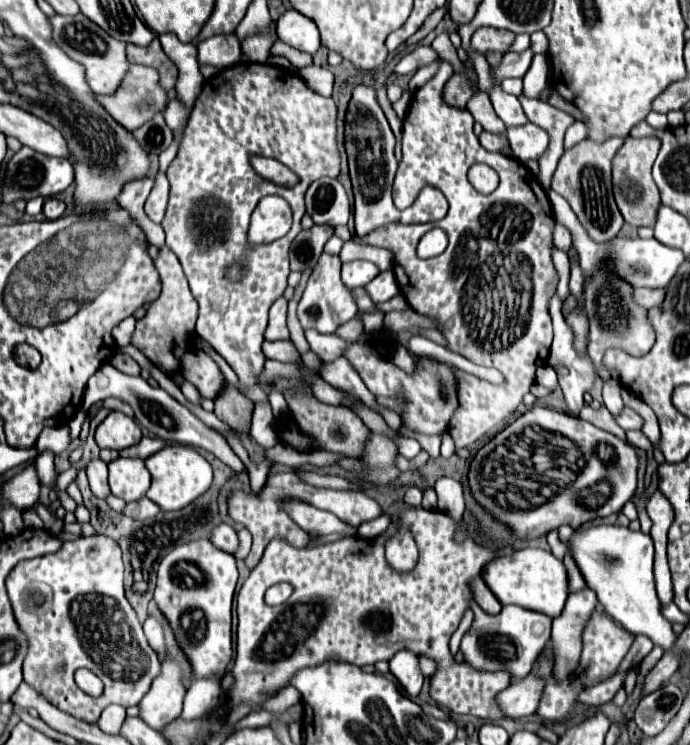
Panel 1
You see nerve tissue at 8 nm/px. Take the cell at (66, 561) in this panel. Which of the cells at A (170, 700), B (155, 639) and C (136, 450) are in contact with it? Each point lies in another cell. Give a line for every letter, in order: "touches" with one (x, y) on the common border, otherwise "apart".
A: touches (151, 683)
B: touches (150, 646)
C: apart

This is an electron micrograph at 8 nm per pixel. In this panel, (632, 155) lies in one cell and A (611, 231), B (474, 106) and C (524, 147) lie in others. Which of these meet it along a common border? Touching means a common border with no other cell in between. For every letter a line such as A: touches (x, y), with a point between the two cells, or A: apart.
A: touches (611, 182)
B: apart
C: apart

